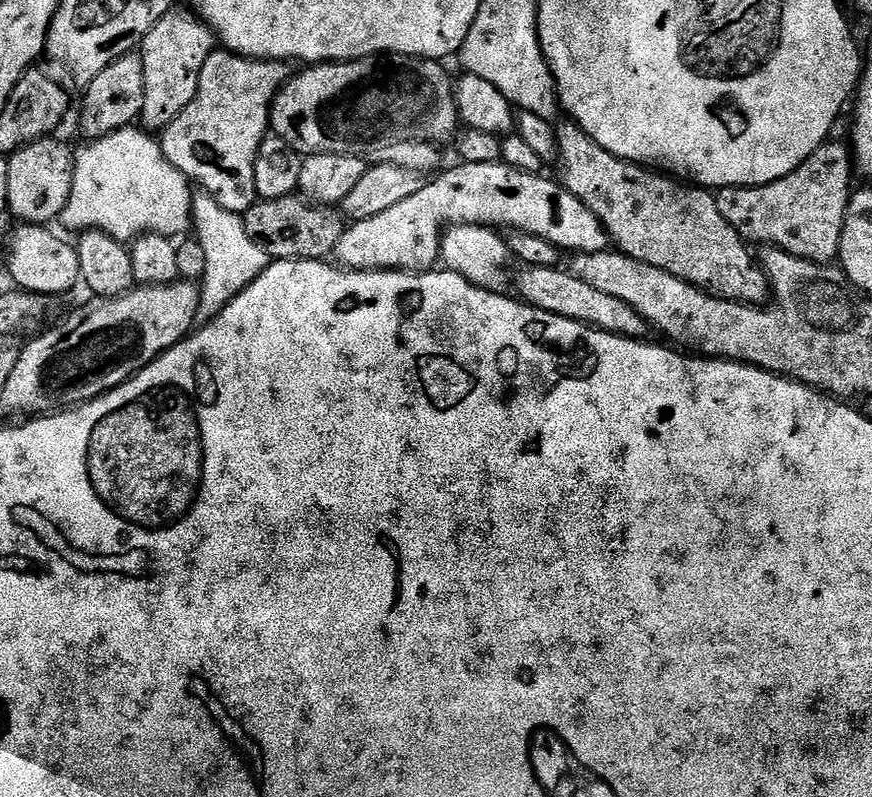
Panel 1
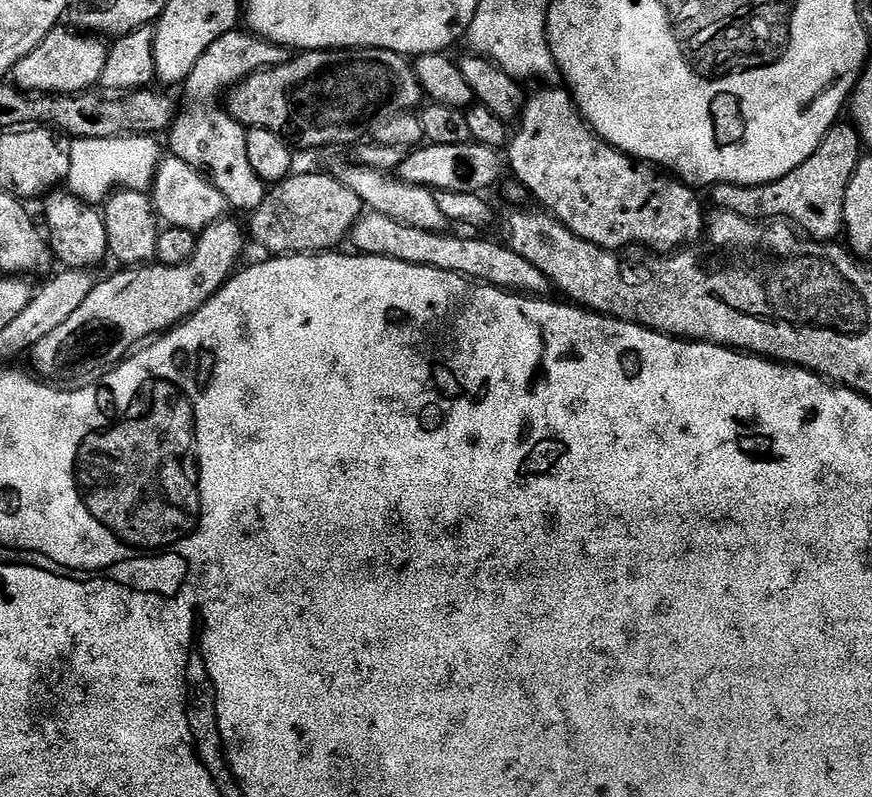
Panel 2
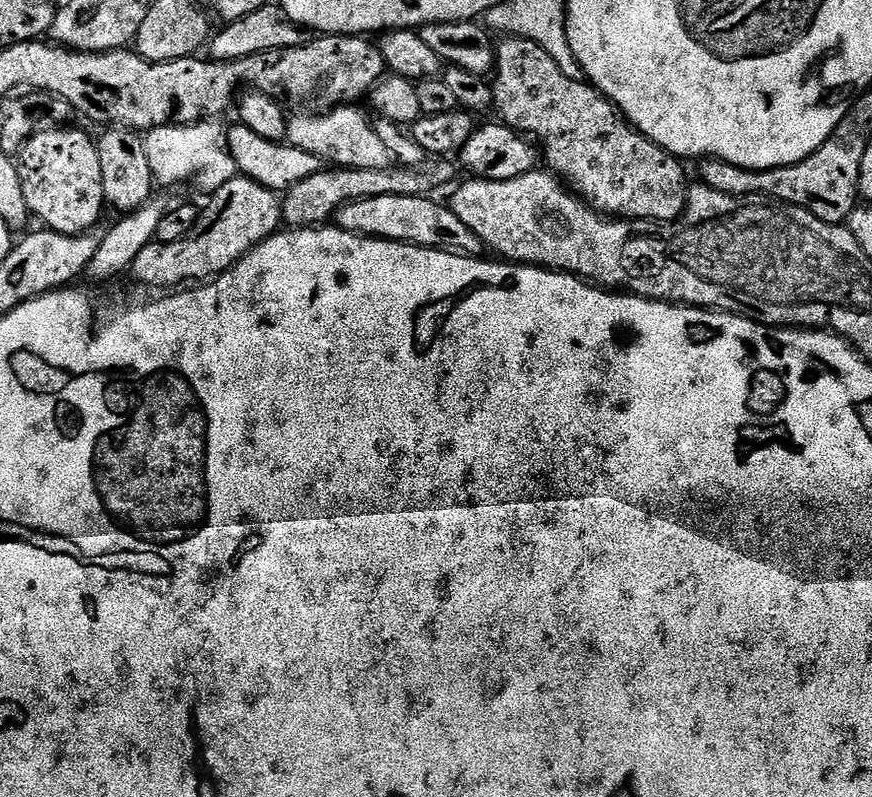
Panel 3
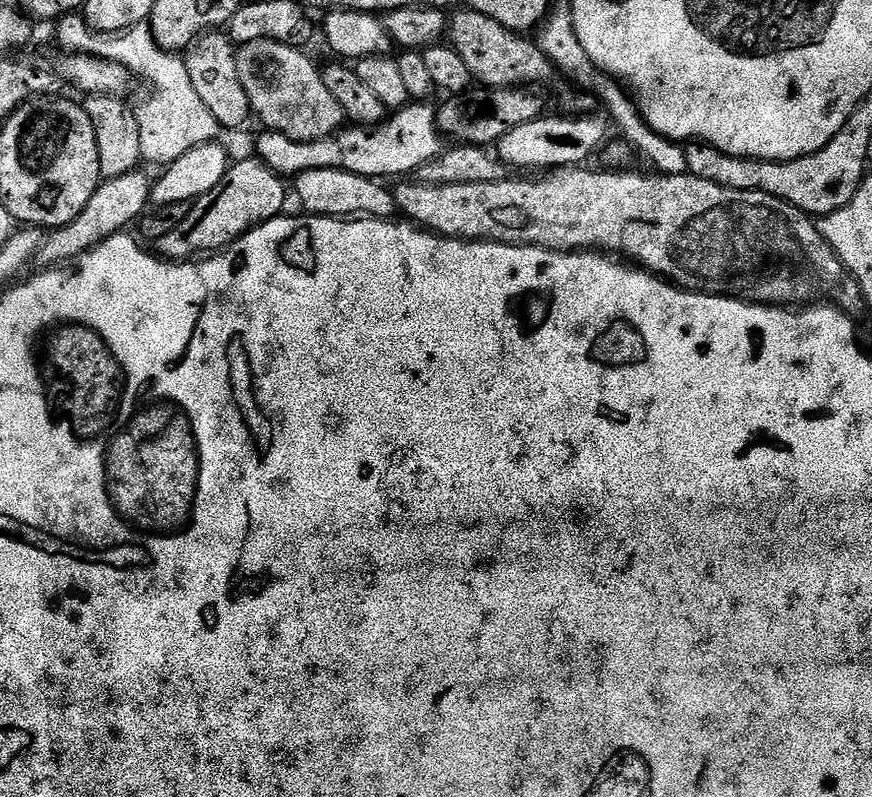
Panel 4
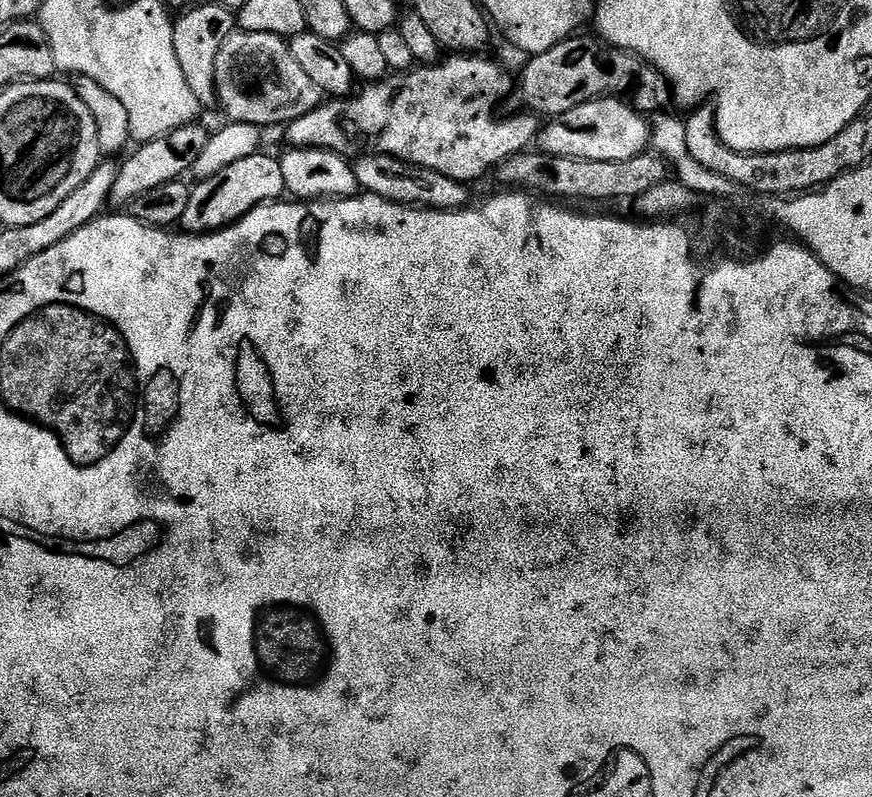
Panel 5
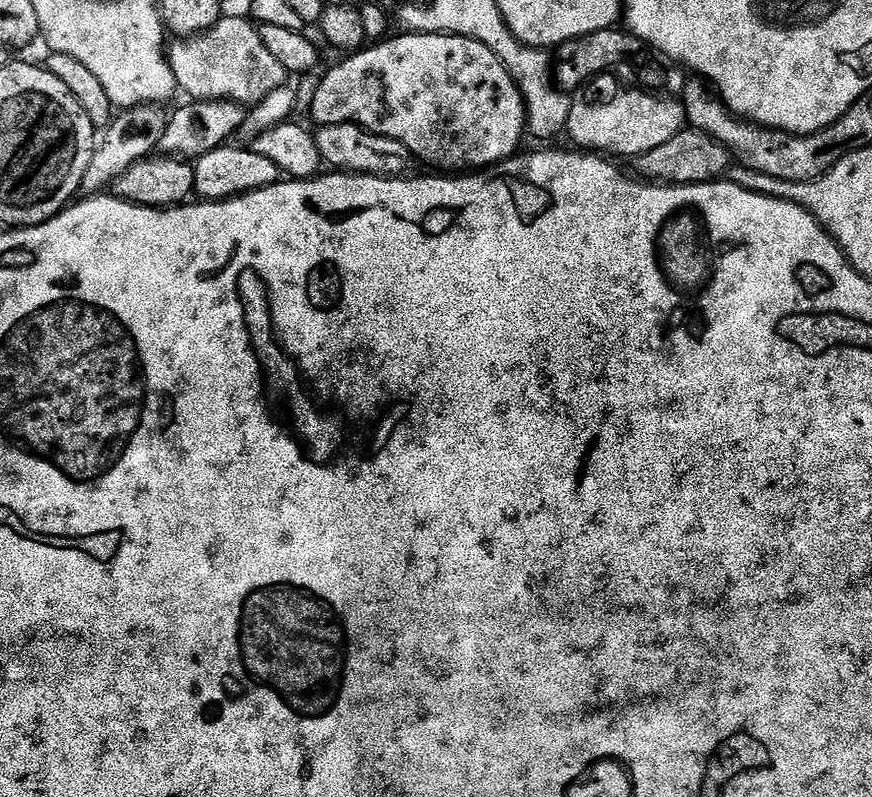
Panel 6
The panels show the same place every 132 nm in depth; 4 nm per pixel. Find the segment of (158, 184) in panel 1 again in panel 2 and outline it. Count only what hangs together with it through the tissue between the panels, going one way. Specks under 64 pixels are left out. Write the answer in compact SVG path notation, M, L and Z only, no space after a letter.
M148 134L73 139L69 179L76 182L81 197L90 202L107 201L117 190L147 189L155 181L162 159L162 151L152 140L155 139Z

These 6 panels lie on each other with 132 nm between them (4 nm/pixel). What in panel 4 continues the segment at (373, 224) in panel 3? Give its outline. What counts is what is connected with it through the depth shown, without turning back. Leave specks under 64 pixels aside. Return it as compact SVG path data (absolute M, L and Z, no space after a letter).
M306 170L301 176L295 177L296 196L305 213L310 216L335 216L337 218L371 218L386 220L397 215L396 197L391 191L383 188L379 179L362 174L354 174L346 170Z

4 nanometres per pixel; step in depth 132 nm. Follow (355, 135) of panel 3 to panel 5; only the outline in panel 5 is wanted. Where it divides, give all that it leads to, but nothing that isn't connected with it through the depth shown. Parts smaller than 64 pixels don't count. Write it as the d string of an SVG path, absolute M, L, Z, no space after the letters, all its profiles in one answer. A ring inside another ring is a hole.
M233 32L218 54L216 87L219 107L224 107L229 121L257 126L287 126L322 102L320 89L310 82L306 70L294 60L289 41L274 34ZM248 96L256 96L256 101L248 104Z

